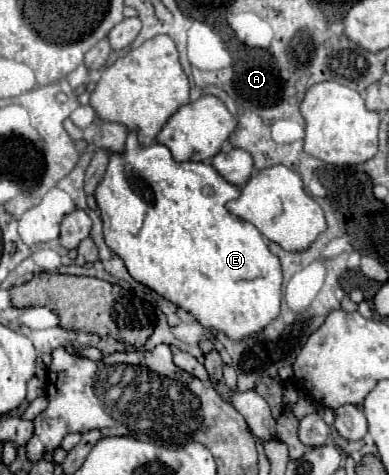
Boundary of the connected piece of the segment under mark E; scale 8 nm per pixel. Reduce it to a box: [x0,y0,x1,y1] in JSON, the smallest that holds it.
[95,132,283,340]

